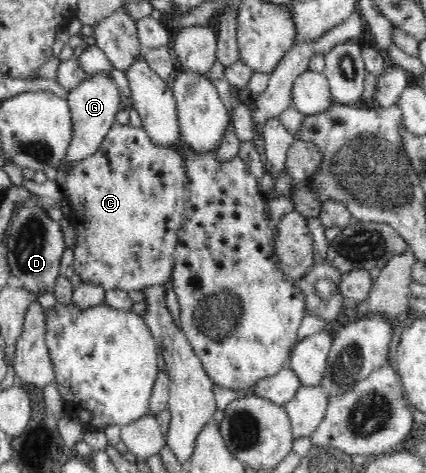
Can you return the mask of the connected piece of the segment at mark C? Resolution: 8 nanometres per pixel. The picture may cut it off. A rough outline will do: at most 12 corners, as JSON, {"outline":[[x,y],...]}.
{"outline":[[113,124],[69,167],[74,269],[165,284],[188,199],[182,151]]}

